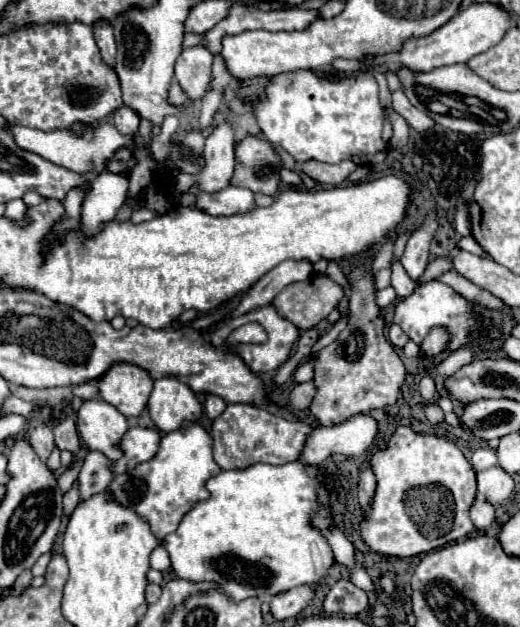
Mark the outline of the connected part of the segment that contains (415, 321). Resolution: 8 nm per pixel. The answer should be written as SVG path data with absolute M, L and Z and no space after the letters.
M431 281L431 283L425 283L421 285L419 289L415 289L405 301L401 301L397 307L395 307L395 315L393 315L393 321L407 333L409 339L413 339L417 345L423 343L423 339L427 337L427 333L433 329L433 327L443 327L449 335L449 341L447 341L447 349L449 351L457 351L469 343L477 343L481 341L483 337L487 341L501 341L503 339L503 329L497 327L493 321L485 319L485 317L479 317L471 303L459 295L457 291L453 291L449 285L441 283L441 281Z

